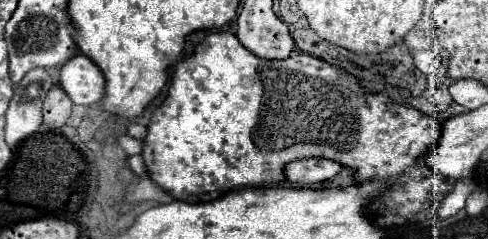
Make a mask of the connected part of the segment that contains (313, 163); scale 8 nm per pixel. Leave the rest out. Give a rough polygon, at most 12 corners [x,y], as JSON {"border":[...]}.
{"border":[[302,159],[286,167],[294,187],[332,179],[342,167],[328,159]]}

